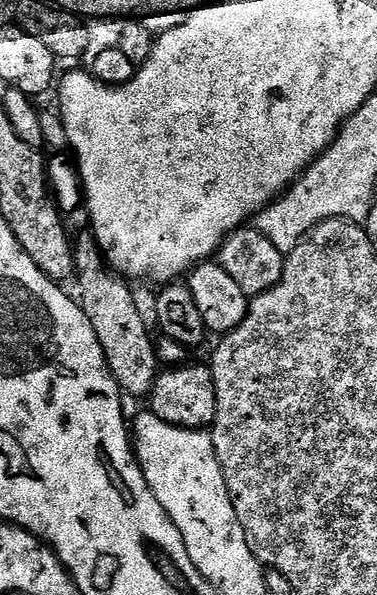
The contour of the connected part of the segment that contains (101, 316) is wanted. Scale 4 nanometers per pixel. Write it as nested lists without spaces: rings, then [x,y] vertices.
[[[85,229],[74,238],[74,274],[79,279],[79,304],[103,347],[108,369],[126,396],[148,398],[153,390],[160,364],[154,338],[147,331],[134,303],[133,289],[117,274],[101,252],[92,230]]]

